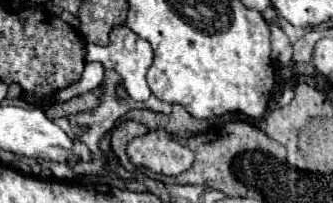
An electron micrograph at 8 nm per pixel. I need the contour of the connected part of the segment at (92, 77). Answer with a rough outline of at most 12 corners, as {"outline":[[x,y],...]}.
{"outline":[[85,64],[81,78],[55,94],[57,102],[91,92],[103,80],[103,66]]}

